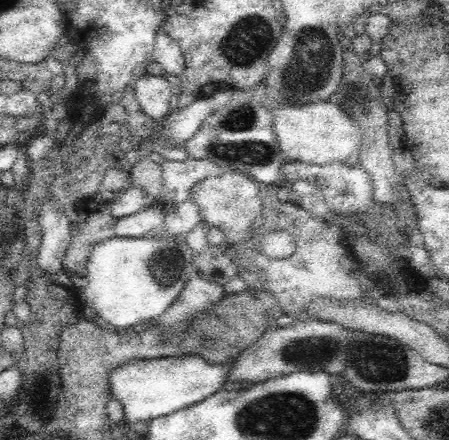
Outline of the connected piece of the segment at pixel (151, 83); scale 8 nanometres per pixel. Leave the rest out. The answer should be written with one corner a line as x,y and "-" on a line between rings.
144,72
133,81
131,89
135,91
140,108
146,116
161,121
168,115
168,104
173,88
162,76
154,76

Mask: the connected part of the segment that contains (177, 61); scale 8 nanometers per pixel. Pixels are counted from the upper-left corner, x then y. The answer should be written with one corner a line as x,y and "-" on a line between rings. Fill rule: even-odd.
162,29
157,32
151,59
161,64
170,75
179,77
184,72
185,57
180,45

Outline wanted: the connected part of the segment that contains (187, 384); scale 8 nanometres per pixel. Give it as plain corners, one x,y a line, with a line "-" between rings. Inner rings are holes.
172,356
164,360
137,360
116,368
110,378
111,394
123,406
124,422
149,422
191,407
222,390
230,378
232,362
210,364
203,356

